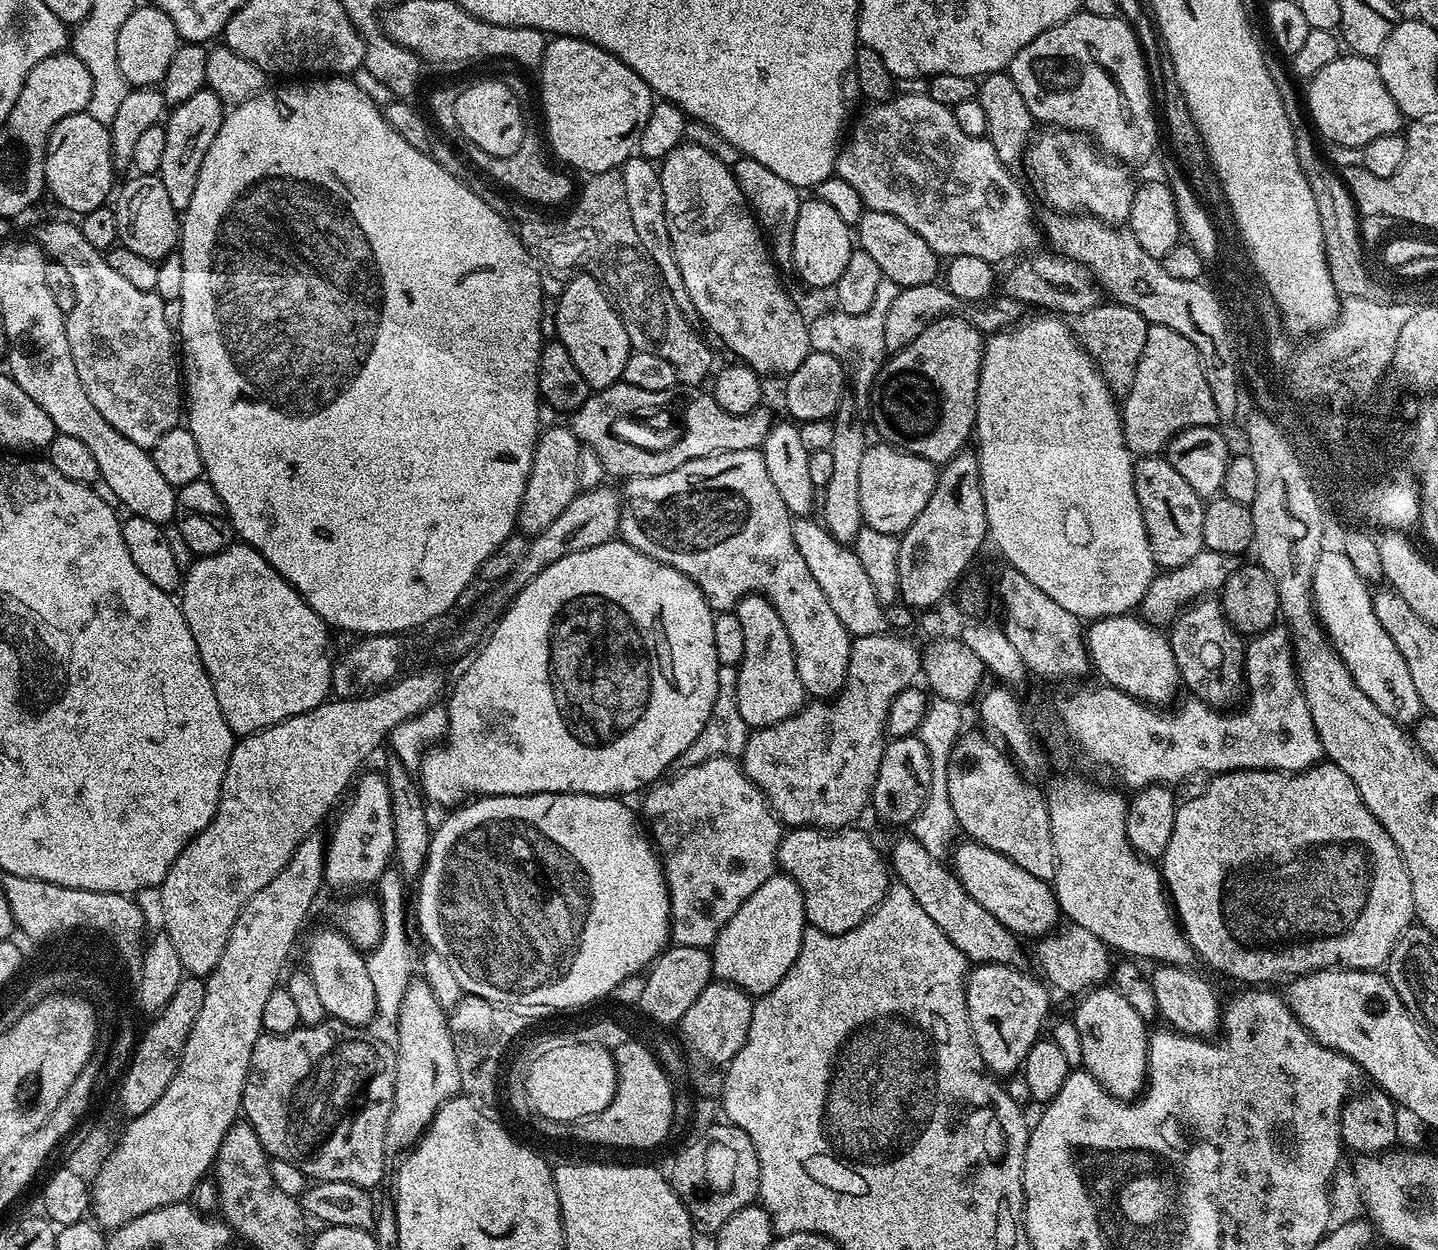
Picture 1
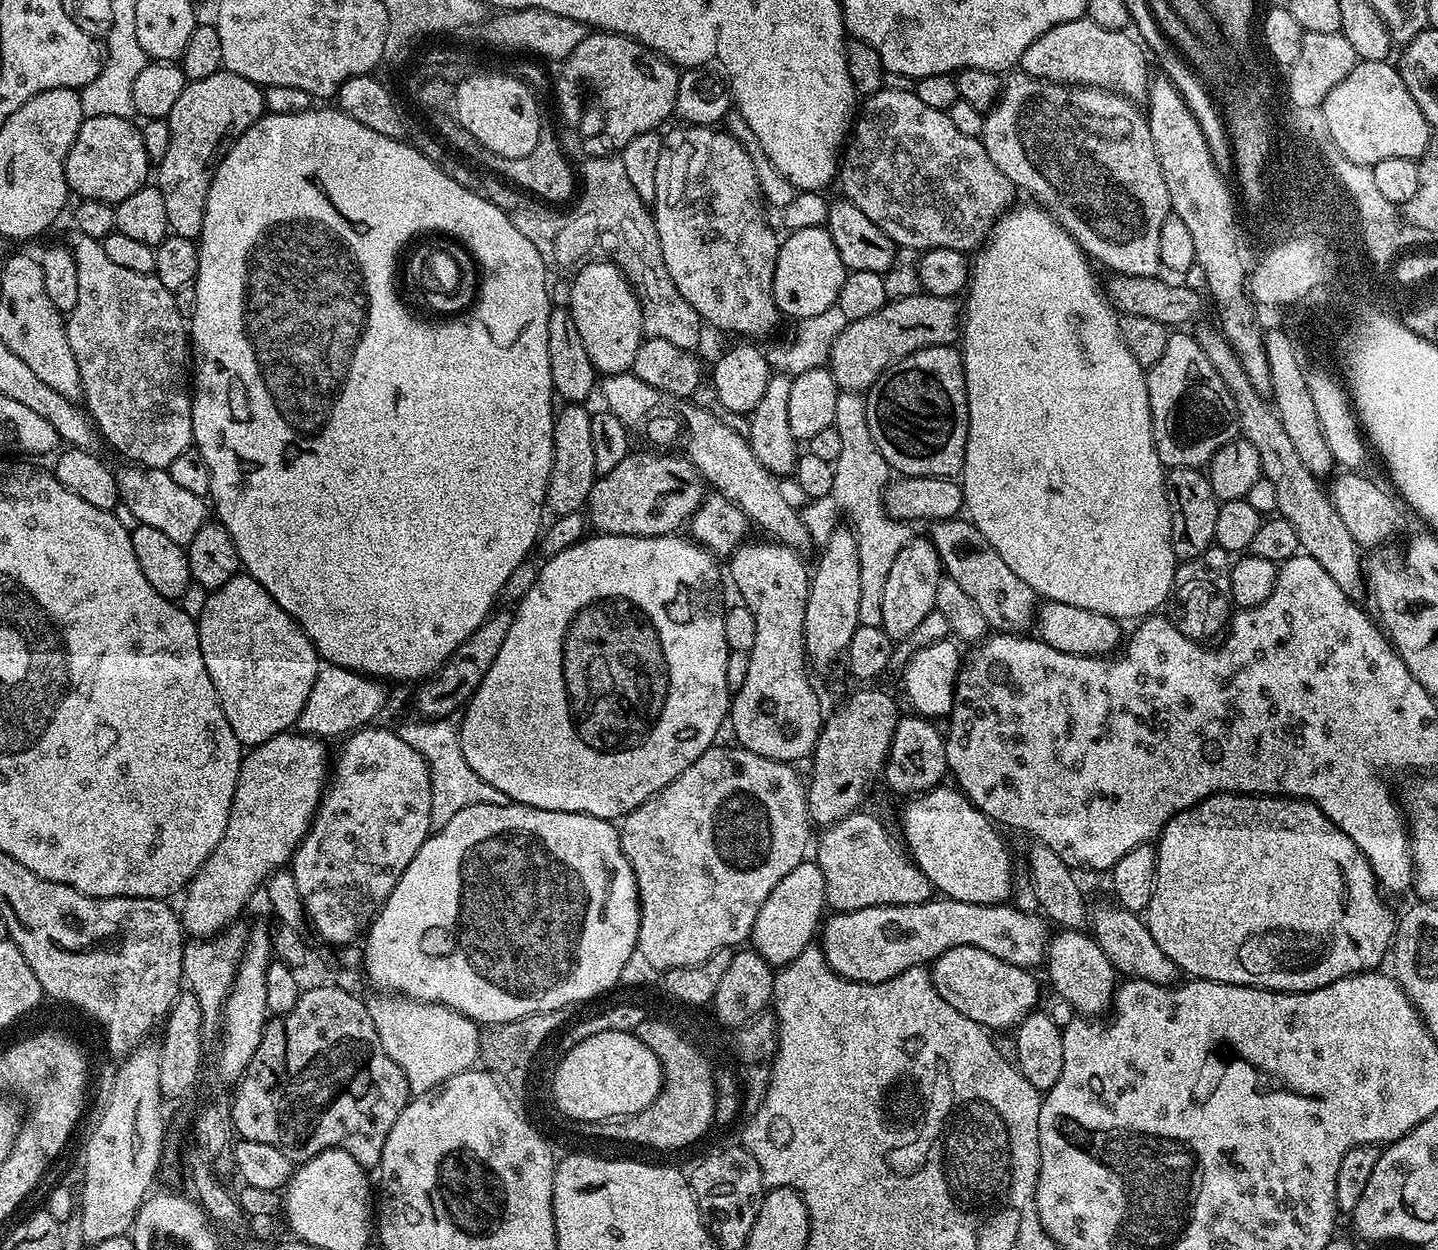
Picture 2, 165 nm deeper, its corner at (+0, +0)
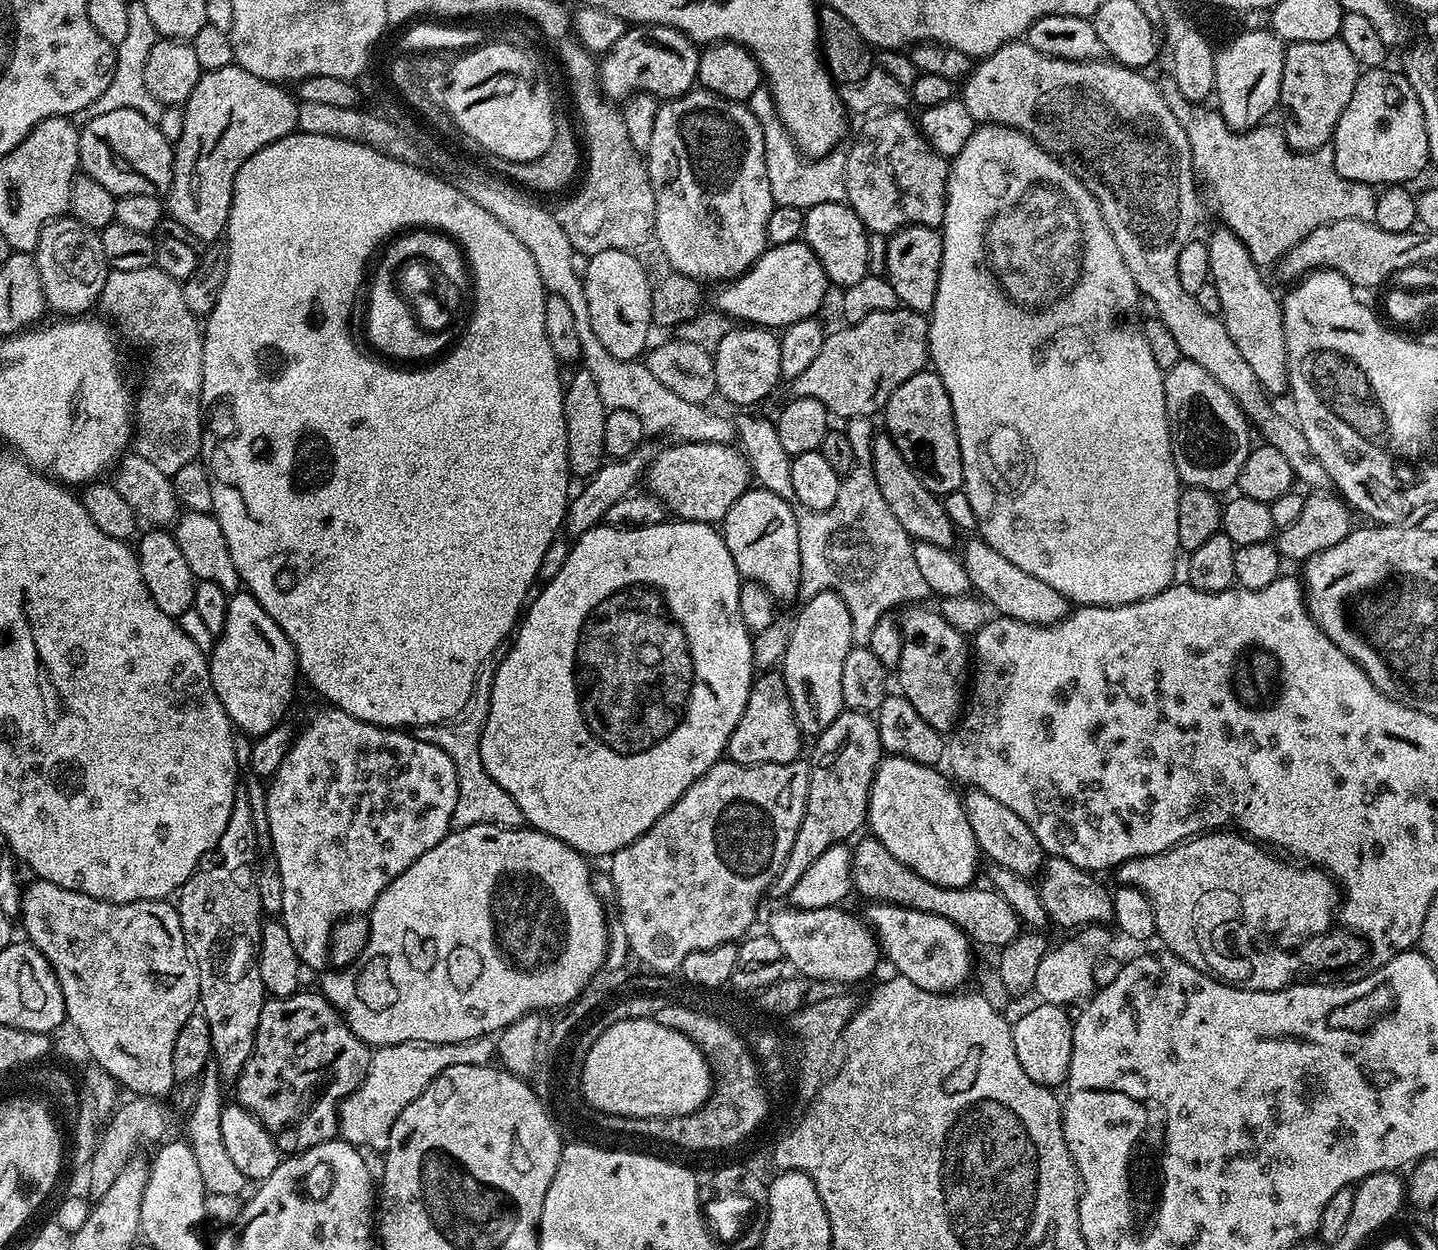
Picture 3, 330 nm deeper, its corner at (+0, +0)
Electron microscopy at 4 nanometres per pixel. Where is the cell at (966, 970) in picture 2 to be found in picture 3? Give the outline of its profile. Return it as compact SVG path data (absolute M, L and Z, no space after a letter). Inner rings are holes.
M872 902L867 907L862 916L876 933L876 943L880 946L883 959L889 960L899 975L910 978L914 986L927 992L952 994L963 989L968 979L973 979L973 945L967 934L954 926L954 922L938 918L938 914L926 914L922 910L903 908L897 904Z

